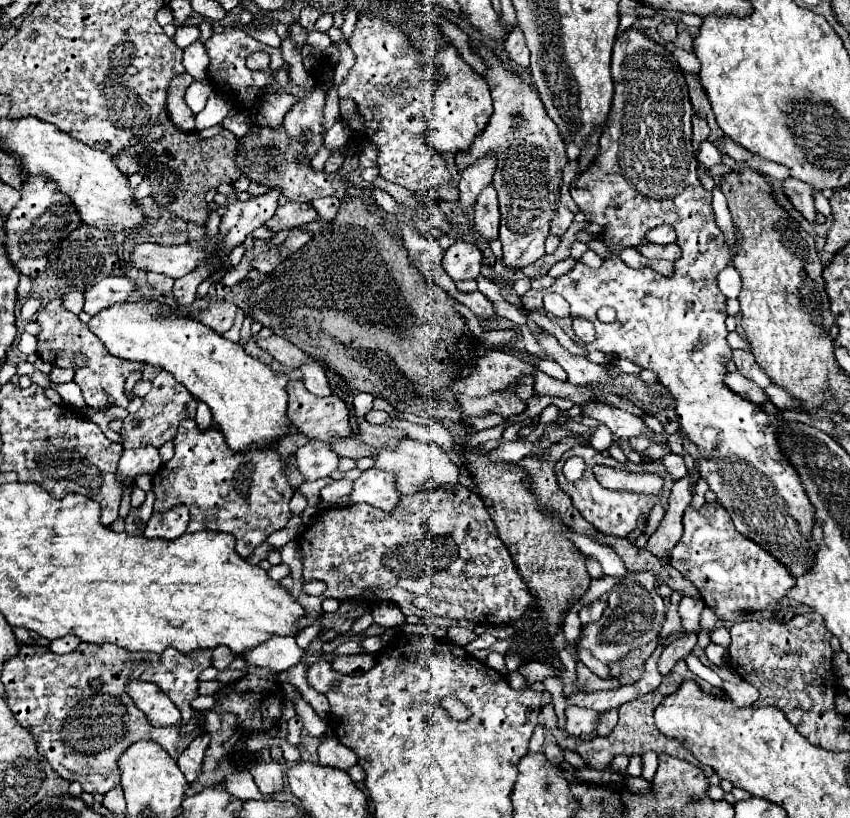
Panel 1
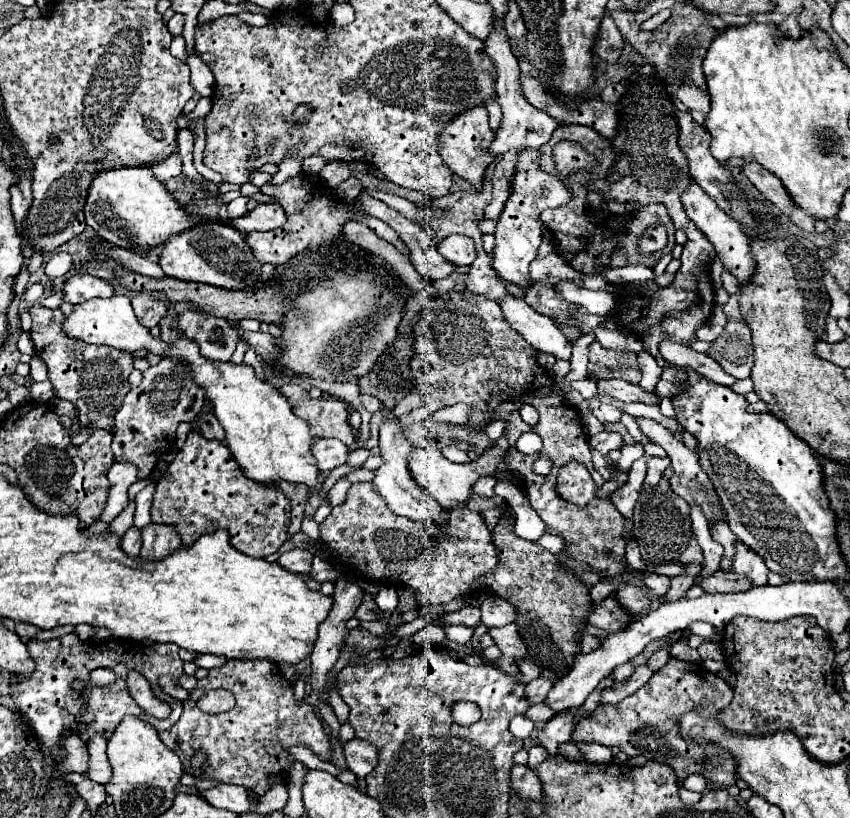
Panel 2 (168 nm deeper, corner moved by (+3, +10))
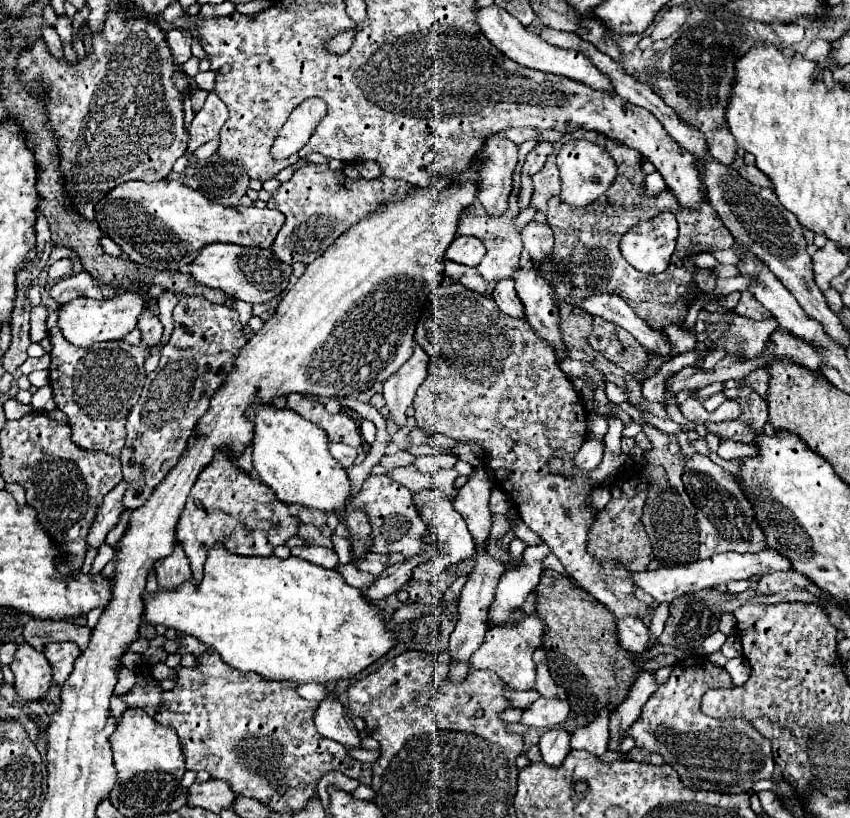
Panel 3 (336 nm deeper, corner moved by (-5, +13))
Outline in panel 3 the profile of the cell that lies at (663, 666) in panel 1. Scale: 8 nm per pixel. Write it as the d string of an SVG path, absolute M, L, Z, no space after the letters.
M608 704L600 710L600 714L594 718L592 724L588 724L584 728L576 728L572 732L572 742L570 742L572 748L592 752L594 756L602 756L604 752L608 752L608 740L610 740L608 716L612 710L616 710L616 708Z

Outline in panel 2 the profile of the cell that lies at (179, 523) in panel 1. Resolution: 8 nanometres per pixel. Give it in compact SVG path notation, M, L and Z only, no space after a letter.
M150 523L142 529L142 551L140 557L146 561L160 561L182 547L182 541L172 525Z

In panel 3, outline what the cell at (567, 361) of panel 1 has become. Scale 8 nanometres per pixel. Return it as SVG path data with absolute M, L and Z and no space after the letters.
M512 278L504 280L504 282L498 282L494 286L494 292L492 292L492 298L496 300L496 304L500 306L500 310L512 318L526 318L524 314L524 304L520 302L518 294L516 294L515 283L512 282Z

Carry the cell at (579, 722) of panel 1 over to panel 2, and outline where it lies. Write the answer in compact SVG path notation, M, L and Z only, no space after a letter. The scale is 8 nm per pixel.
M560 713L554 715L544 727L538 731L538 741L540 745L548 751L548 755L558 755L558 747L566 741L570 741L572 729L576 725L576 719L570 713Z

